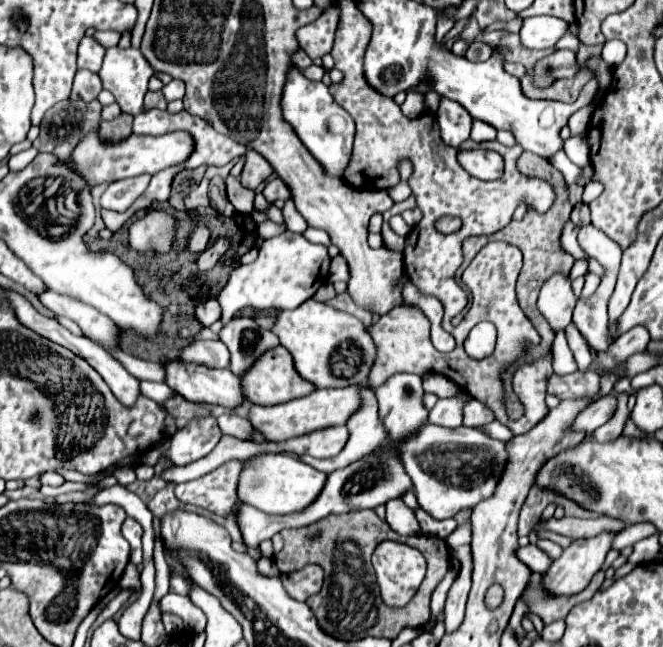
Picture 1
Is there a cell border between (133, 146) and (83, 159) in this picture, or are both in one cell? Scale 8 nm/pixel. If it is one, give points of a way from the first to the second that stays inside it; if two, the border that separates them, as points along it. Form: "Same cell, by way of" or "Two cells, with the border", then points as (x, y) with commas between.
Same cell, by way of (108, 153)

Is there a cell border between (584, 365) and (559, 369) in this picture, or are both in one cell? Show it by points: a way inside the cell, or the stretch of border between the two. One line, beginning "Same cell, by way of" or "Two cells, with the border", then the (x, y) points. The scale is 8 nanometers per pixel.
Two cells, with the border (565, 330), (568, 345), (570, 346), (574, 359), (577, 363), (577, 370)

